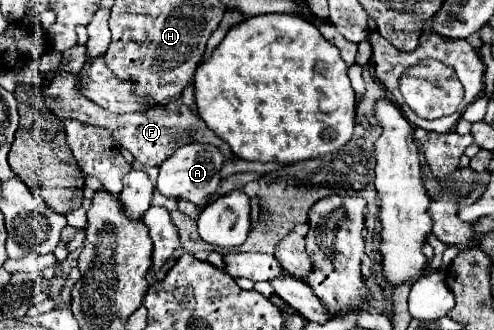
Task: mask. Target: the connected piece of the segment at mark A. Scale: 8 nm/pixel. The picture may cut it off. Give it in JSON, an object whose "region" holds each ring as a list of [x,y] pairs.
{"region":[[[204,144],[182,146],[174,152],[174,156],[170,156],[168,160],[162,162],[156,190],[168,198],[188,200],[196,206],[206,206],[210,196],[218,192],[218,184],[222,180],[220,178],[222,164],[224,164],[224,156],[214,146],[204,146]]]}

